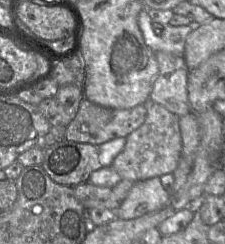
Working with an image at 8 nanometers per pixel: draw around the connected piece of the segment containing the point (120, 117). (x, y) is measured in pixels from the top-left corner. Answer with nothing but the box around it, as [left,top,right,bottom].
[65,98,145,146]

